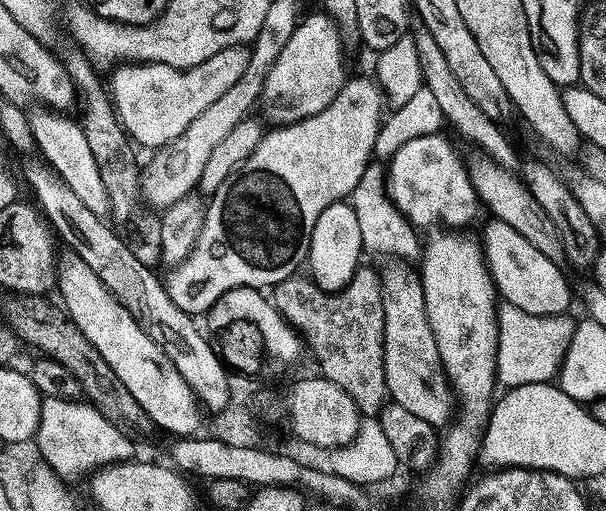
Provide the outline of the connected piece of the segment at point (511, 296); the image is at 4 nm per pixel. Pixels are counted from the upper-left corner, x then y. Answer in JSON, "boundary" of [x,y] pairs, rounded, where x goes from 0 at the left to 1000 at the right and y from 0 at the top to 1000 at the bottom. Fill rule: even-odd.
{"boundary":[[[807,431],[800,452],[790,458],[794,487],[800,491],[800,515],[807,538],[814,542],[814,560],[822,577],[838,597],[863,603],[863,611],[876,611],[883,618],[931,616],[939,589],[947,589],[949,575],[942,552],[932,546],[932,536],[921,515],[911,513],[883,477],[870,477],[843,438]]]}

